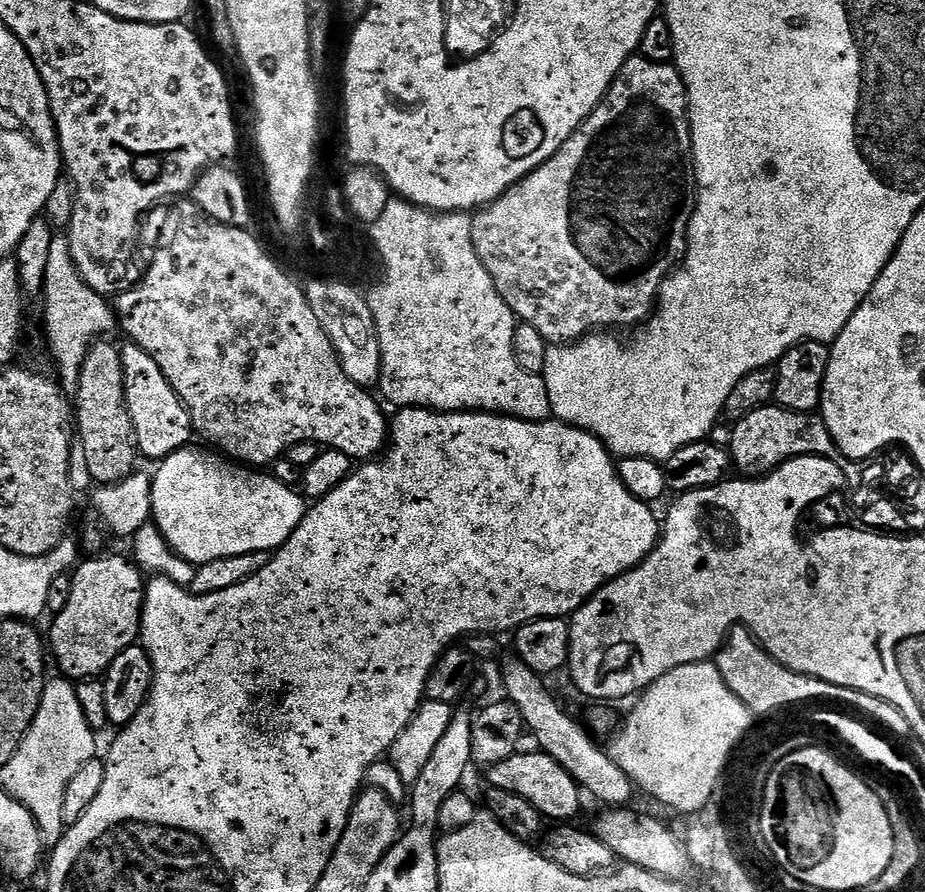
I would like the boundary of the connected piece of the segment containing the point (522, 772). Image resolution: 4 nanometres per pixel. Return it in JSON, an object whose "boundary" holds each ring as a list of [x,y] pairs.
{"boundary":[[[521,750],[510,758],[499,760],[497,764],[487,769],[488,784],[494,788],[510,790],[512,794],[522,794],[526,802],[530,802],[540,812],[540,815],[552,822],[572,822],[580,812],[580,796],[582,789],[576,779],[569,774],[554,758],[545,752]]]}

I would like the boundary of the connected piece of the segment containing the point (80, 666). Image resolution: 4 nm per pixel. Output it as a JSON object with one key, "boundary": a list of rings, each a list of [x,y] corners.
{"boundary":[[[96,556],[84,565],[81,563],[71,573],[70,602],[66,602],[62,611],[55,613],[50,652],[51,655],[52,652],[56,655],[56,660],[64,671],[61,673],[73,681],[99,677],[108,671],[122,650],[137,643],[140,615],[144,612],[146,580],[145,577],[140,577],[141,569],[128,556],[127,558]]]}

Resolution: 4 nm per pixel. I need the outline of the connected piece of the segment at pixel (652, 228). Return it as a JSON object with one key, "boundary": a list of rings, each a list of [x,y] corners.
{"boundary":[[[639,54],[631,56],[614,78],[604,101],[578,126],[578,130],[542,166],[506,190],[492,204],[486,204],[472,216],[472,241],[482,266],[494,278],[498,294],[510,306],[517,321],[534,326],[549,345],[574,344],[583,336],[601,330],[635,329],[652,315],[664,280],[676,271],[688,252],[688,231],[696,209],[696,162],[692,158],[692,127],[688,121],[688,95],[675,63],[654,62]]]}

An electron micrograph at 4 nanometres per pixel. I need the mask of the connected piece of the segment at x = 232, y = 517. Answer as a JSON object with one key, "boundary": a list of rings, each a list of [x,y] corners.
{"boundary":[[[189,446],[187,448],[179,448],[174,454],[170,454],[164,460],[159,461],[157,472],[152,476],[152,520],[154,526],[166,538],[169,547],[179,555],[182,559],[188,560],[195,566],[205,564],[206,562],[214,562],[214,558],[234,558],[238,554],[250,554],[251,552],[275,553],[284,547],[284,544],[290,538],[290,534],[294,534],[294,530],[302,522],[306,511],[306,500],[303,495],[295,487],[286,485],[279,481],[275,474],[266,473],[264,470],[257,470],[252,466],[245,466],[216,450],[209,450],[207,447],[196,448],[197,446]]]}

